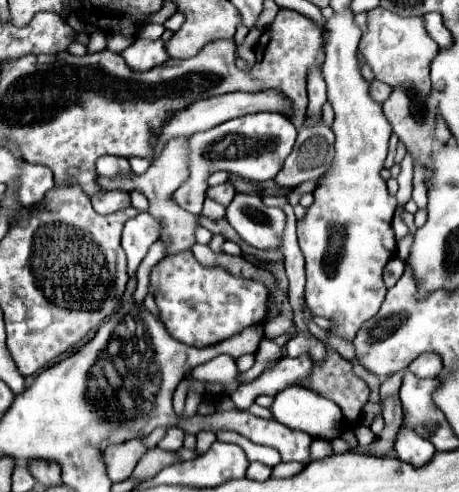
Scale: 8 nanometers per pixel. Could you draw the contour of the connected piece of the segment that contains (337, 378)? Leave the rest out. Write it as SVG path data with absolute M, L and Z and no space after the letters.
M326 350L324 360L322 362L314 362L310 376L306 380L302 380L300 386L304 386L304 388L308 388L308 390L332 400L334 404L338 404L340 410L342 410L346 426L356 426L360 422L362 408L368 402L368 394L370 394L368 384L352 372L352 362L344 360L336 350Z

